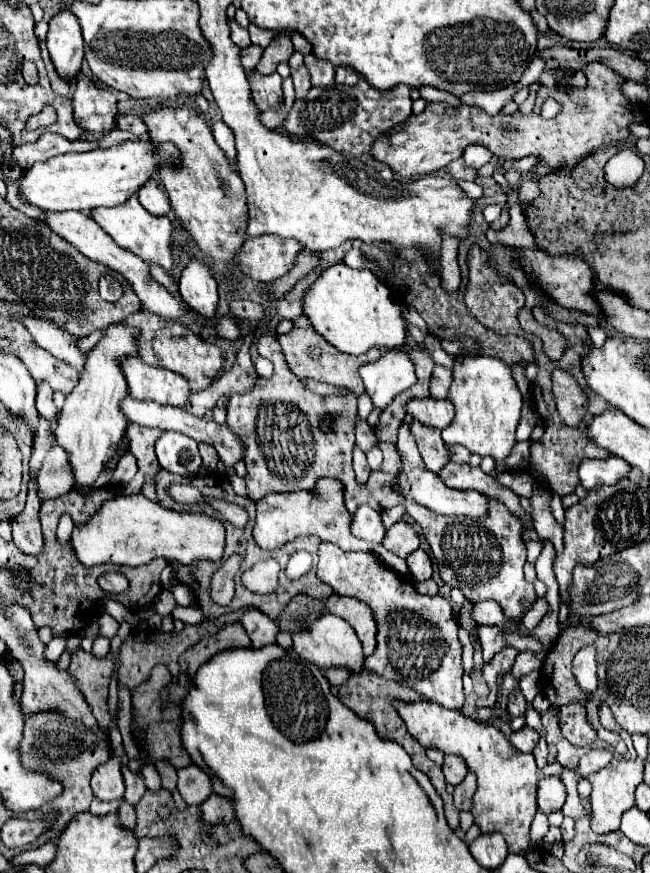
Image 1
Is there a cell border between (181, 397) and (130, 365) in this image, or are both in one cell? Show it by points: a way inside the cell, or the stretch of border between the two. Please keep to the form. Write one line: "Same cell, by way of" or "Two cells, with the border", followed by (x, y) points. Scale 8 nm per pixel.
Same cell, by way of (133, 365)

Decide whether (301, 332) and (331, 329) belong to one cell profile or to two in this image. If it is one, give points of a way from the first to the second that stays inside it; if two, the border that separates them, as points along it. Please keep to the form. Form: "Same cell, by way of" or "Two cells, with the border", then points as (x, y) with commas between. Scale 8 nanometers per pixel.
Two cells, with the border (302, 313), (307, 316), (308, 321), (311, 321), (312, 329), (315, 329), (316, 333), (324, 336), (337, 350), (353, 356), (362, 355)

